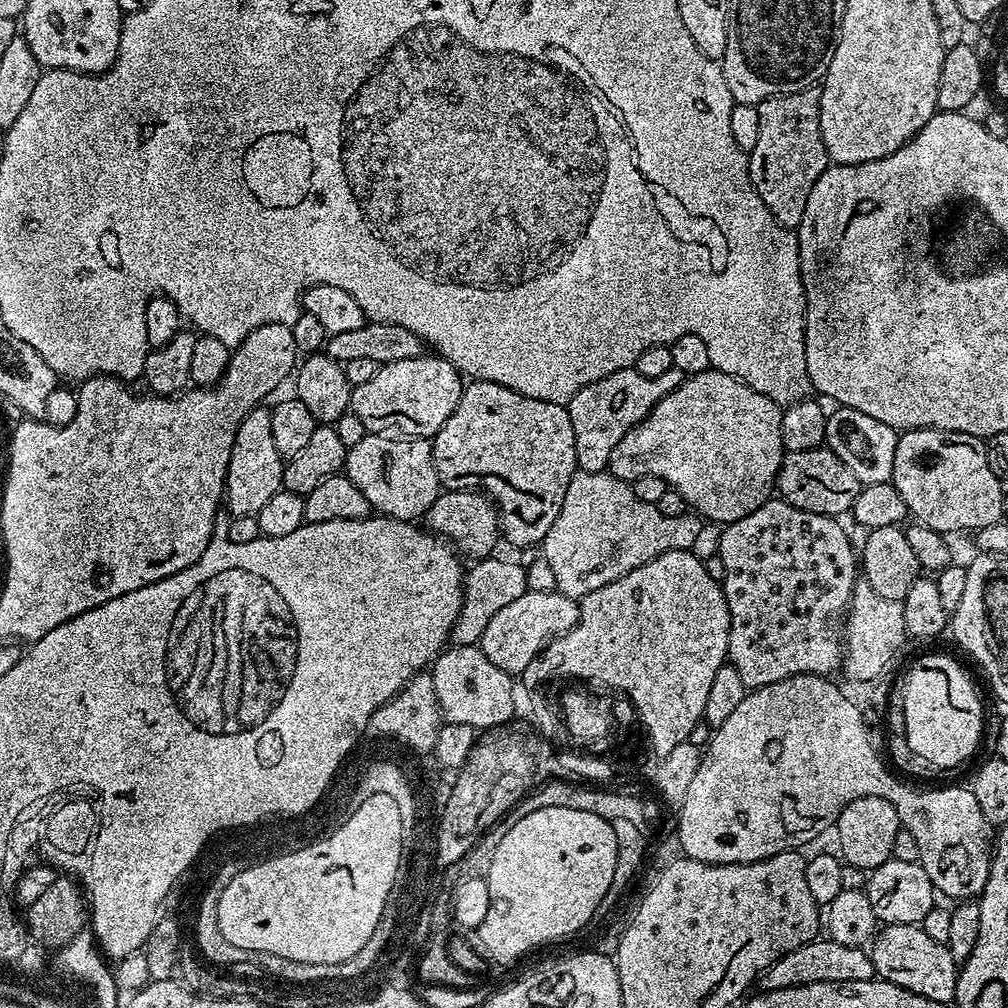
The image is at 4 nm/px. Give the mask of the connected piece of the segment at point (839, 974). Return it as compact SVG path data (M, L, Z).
M817 938L811 940L809 944L798 946L798 950L790 950L790 954L778 958L778 962L771 964L760 975L758 984L763 991L773 992L814 982L866 982L875 976L874 962L864 948L842 946L842 942Z

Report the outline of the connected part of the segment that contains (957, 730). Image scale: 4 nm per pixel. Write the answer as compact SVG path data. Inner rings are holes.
M920 656L902 683L907 751L936 768L956 768L966 763L982 744L986 727L984 704L967 670L948 656Z

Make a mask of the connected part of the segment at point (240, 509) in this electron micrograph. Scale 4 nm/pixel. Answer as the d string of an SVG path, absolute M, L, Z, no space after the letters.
M261 406L246 414L242 426L238 426L238 434L230 450L228 473L224 479L226 507L233 516L255 516L270 498L274 498L276 492L281 491L286 460L278 454L278 446L274 446L271 421L271 411Z

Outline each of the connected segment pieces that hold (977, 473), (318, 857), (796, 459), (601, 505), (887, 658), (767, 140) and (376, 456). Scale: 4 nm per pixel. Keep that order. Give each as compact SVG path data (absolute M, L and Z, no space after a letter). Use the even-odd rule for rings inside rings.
M909 428L896 437L894 470L891 484L902 494L909 513L919 523L945 534L968 532L997 524L1005 519L1002 502L1006 498L1005 485L990 471L986 463L986 443L981 437L961 432L943 432L937 428Z
M376 796L376 800L367 800L364 808L359 808L356 816L350 817L350 823L342 826L332 836L332 840L320 842L318 846L309 846L302 852L290 853L288 857L272 858L270 863L254 866L252 872L244 872L237 881L230 882L223 891L218 903L218 924L221 926L223 937L231 945L242 947L253 954L271 954L280 952L280 956L292 956L294 962L307 964L337 964L344 962L344 956L352 956L364 940L368 940L368 932L372 932L372 924L376 924L376 916L380 916L380 904L384 904L384 895L388 893L388 884L392 884L392 872L396 872L396 856L400 856L400 816L396 816L396 803L388 800L388 796Z
M825 446L787 453L780 464L780 472L776 475L775 491L779 499L798 510L840 518L843 517L843 512L844 515L851 513L861 487L858 478L854 478L854 473L847 468L846 462L842 462L838 454Z
M577 470L574 478L570 478L570 486L566 486L562 510L558 510L558 518L554 518L554 526L550 526L546 534L542 551L556 583L553 584L555 591L579 602L586 594L658 558L658 554L695 549L700 524L701 517L696 514L666 518L658 512L656 505L642 502L629 481L614 478L607 470Z
M857 579L856 590L852 594L850 620L852 633L843 645L842 672L852 680L876 680L888 668L888 663L900 652L906 641L902 622L902 603L899 600L887 600L878 594L863 580Z
M813 86L794 94L775 96L756 105L759 133L754 150L748 153L748 176L762 202L783 228L799 229L806 198L814 182L830 166L820 129L820 89Z
M369 434L364 436L362 442L358 442L358 446L349 448L348 457L344 463L343 475L348 476L350 482L354 482L354 486L358 486L358 490L362 490L362 494L366 494L366 502L373 513L388 516L391 520L416 522L419 521L419 516L420 519L427 517L429 510L432 509L432 503L435 502L437 496L439 496L442 491L442 485L436 473L434 462L432 461L432 441L428 438L397 438L391 434Z

